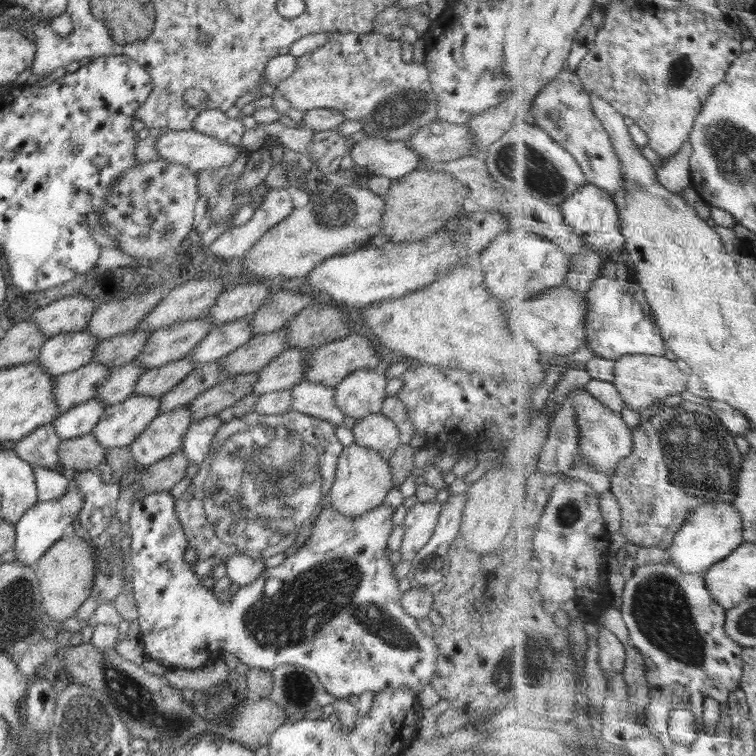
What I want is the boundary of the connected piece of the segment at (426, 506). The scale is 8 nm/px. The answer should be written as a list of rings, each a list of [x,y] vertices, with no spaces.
[[[435,500],[433,503],[418,502],[407,509],[402,525],[404,538],[399,552],[402,560],[412,561],[418,552],[428,543],[438,523],[442,504]]]

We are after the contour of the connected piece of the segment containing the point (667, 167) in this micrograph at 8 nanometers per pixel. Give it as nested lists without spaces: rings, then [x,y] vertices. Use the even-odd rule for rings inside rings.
[[[688,141],[682,150],[672,157],[662,157],[663,165],[658,168],[659,181],[668,190],[682,193],[693,186],[691,158],[694,152],[693,144]]]

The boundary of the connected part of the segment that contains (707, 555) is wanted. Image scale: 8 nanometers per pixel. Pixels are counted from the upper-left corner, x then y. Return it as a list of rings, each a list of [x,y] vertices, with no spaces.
[[[706,503],[700,507],[678,531],[675,544],[667,550],[684,572],[704,574],[716,563],[728,559],[745,544],[745,524],[740,509],[732,503]]]

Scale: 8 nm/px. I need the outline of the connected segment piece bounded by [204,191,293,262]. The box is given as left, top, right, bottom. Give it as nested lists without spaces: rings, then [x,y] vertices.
[[[290,191],[268,192],[255,205],[254,216],[250,220],[244,225],[230,227],[206,246],[204,253],[214,254],[226,262],[232,258],[242,258],[265,232],[288,217],[292,210]]]

